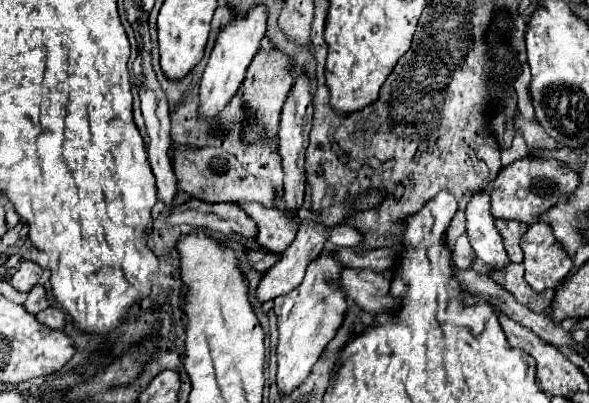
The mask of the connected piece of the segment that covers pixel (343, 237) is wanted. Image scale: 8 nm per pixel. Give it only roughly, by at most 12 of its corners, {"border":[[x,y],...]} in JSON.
{"border":[[333,225],[329,241],[335,247],[351,247],[361,237],[349,225]]}

